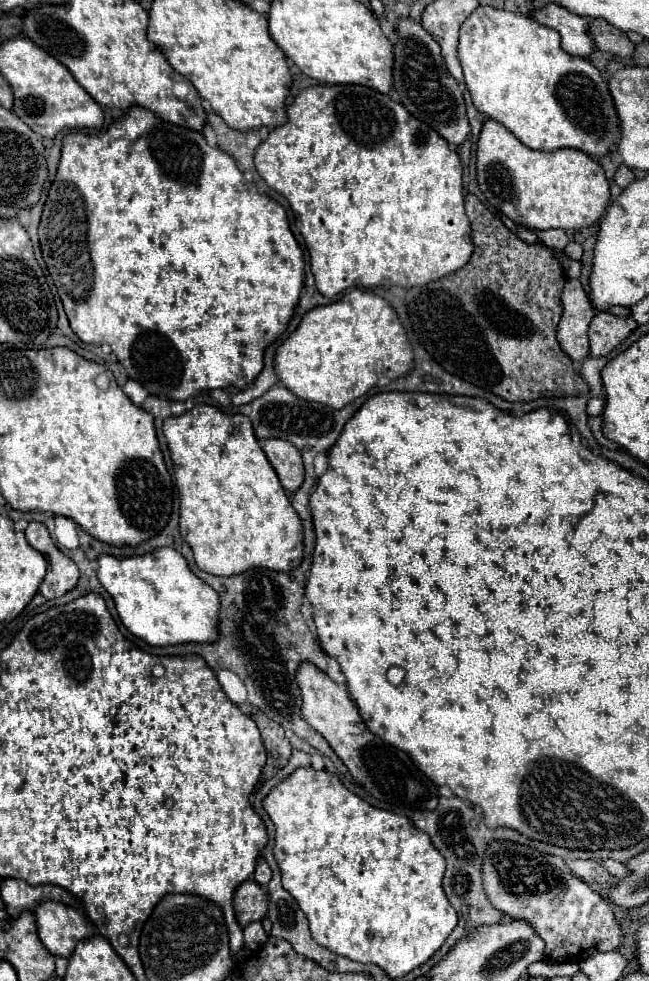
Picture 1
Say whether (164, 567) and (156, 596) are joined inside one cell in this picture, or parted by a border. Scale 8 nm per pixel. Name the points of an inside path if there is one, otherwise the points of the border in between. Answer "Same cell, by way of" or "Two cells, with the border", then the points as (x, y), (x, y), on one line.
Same cell, by way of (165, 585)

